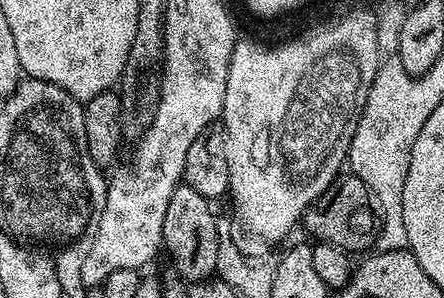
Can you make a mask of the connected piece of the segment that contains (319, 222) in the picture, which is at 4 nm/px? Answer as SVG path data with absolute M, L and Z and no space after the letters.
M339 174L328 186L328 190L324 190L324 194L310 203L304 217L304 228L306 224L317 243L331 244L351 254L365 253L375 247L379 223L380 217L369 190L353 174Z

